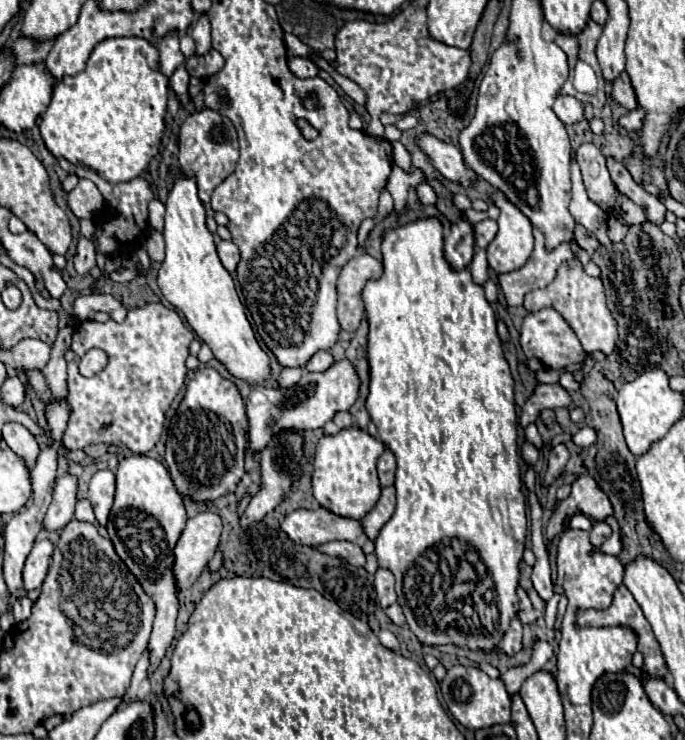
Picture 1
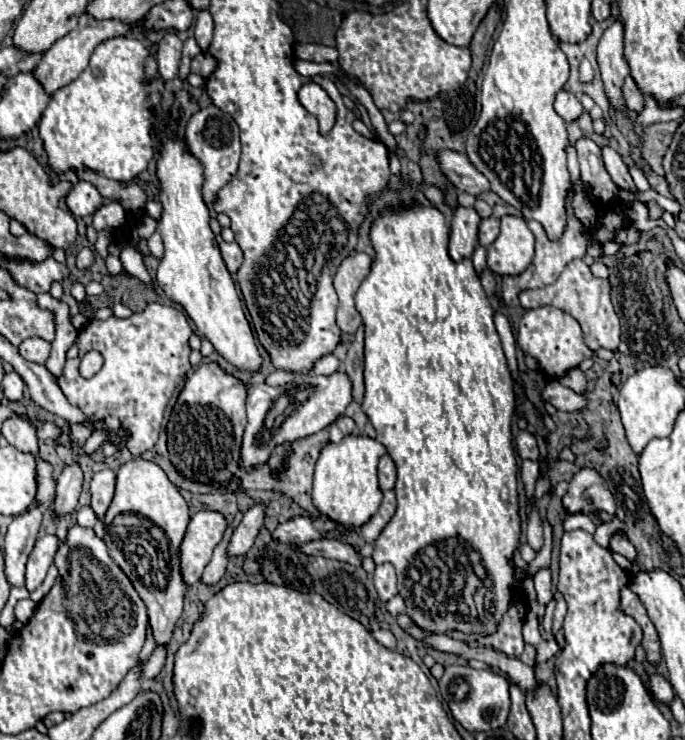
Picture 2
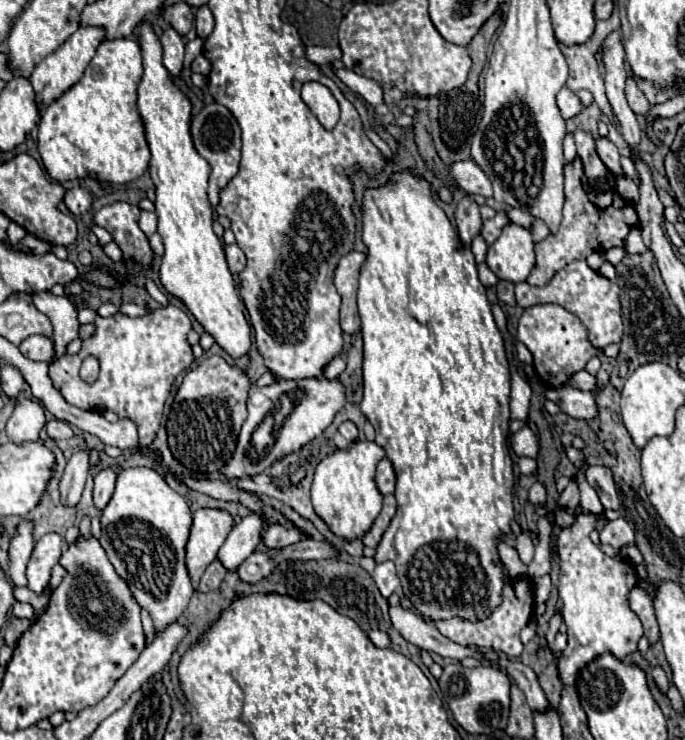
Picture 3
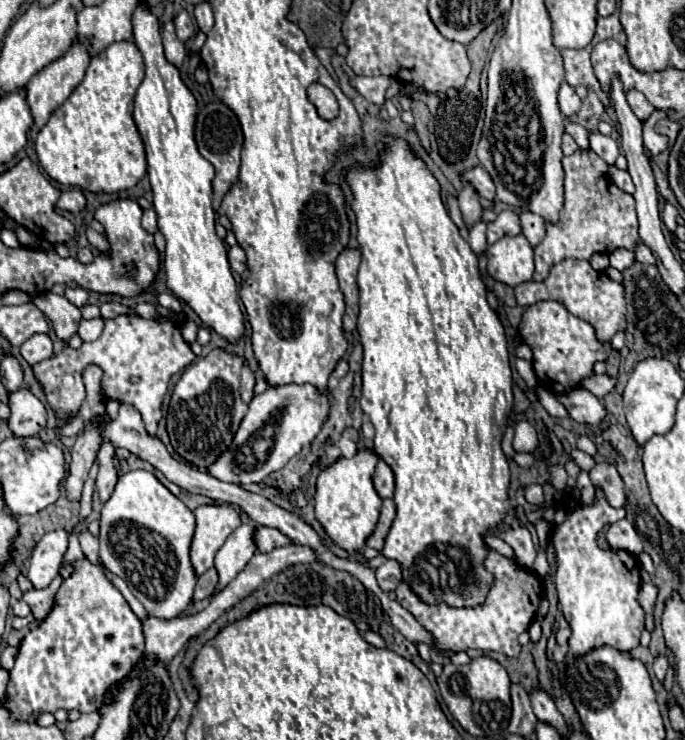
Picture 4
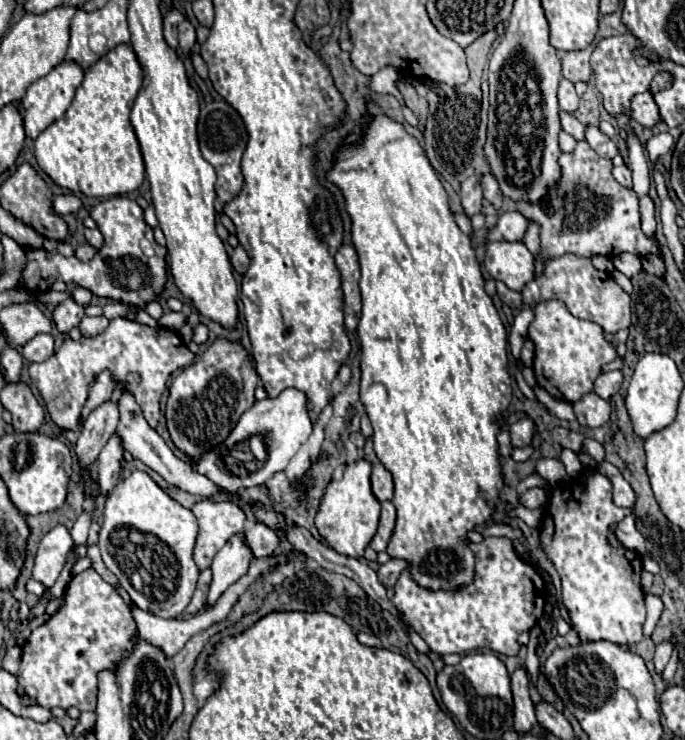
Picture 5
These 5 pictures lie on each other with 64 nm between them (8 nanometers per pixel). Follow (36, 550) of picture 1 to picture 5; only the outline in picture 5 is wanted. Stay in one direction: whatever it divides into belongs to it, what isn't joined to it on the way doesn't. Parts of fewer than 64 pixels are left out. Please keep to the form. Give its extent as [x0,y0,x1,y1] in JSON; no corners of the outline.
[32,524,74,588]

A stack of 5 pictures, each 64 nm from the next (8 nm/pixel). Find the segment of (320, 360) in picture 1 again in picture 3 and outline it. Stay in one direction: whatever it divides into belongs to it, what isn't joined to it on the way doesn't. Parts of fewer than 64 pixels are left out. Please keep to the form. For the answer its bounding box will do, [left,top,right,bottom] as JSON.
[324,356,346,380]

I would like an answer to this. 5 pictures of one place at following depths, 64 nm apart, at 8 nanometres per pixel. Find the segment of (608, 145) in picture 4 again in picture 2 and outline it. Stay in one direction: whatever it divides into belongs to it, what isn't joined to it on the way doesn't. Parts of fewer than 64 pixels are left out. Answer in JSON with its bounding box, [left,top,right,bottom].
[602,146,636,190]

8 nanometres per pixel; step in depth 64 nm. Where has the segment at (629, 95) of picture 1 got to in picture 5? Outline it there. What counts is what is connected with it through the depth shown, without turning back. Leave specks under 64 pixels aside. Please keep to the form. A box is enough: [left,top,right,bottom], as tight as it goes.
[632,92,660,128]

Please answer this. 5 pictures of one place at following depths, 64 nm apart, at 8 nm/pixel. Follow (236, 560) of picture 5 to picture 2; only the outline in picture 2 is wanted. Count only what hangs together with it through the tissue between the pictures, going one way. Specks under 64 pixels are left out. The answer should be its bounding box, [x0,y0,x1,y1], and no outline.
[226,504,264,558]

